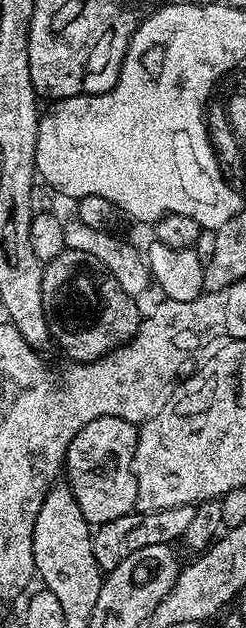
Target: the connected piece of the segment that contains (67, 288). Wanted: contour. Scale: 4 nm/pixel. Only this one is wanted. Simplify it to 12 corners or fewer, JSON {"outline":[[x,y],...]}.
{"outline":[[91,254],[44,265],[50,337],[80,364],[130,340],[143,312]]}

